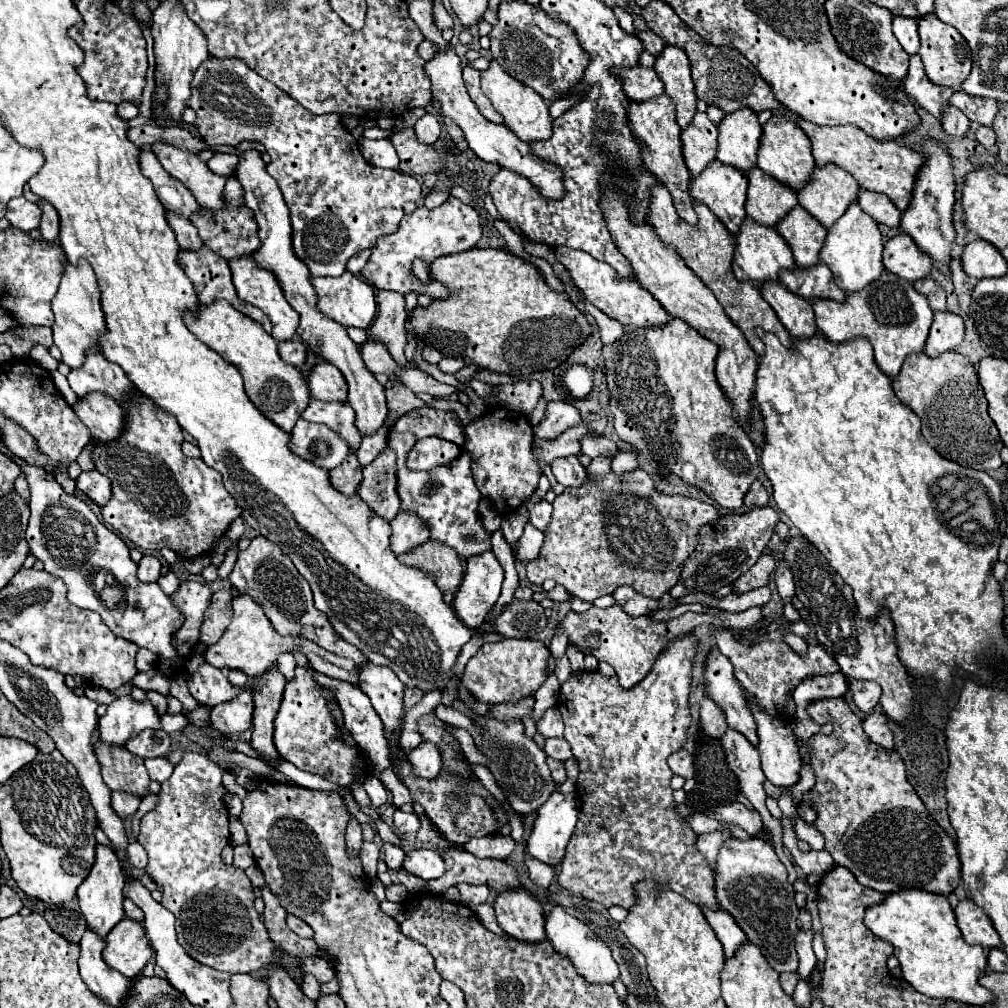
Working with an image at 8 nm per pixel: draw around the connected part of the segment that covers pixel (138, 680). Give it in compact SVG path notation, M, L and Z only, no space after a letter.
M155 668L147 672L139 672L137 676L131 680L127 686L122 686L117 690L112 690L117 696L123 696L129 694L133 686L142 688L144 691L154 690L164 696L170 694L170 683L169 678L159 674Z

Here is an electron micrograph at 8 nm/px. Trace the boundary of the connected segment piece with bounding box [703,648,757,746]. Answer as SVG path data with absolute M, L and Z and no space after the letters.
M717 648L707 654L705 660L705 694L723 708L729 728L741 732L753 746L757 746L757 726L749 712L741 684L731 672L731 662Z

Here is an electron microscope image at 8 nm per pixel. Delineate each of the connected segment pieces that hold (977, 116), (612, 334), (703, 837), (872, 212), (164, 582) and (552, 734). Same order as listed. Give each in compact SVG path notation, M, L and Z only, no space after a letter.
M957 90L953 92L951 100L949 100L953 106L957 106L959 110L965 112L965 116L971 120L971 122L979 122L983 126L991 126L993 120L995 120L995 114L999 112L999 106L995 100L987 100L987 98L975 98L975 96L969 96L965 94L963 90Z
M585 300L585 310L597 320L599 336L601 336L601 342L603 342L603 344L611 344L611 342L615 342L619 336L623 336L623 332L625 332L623 324L619 324L617 320L611 320L611 318L605 316L601 310L597 310L595 306L591 306L587 300Z
M715 830L715 832L707 832L707 834L699 834L695 848L705 856L707 864L711 866L711 870L715 872L715 856L719 854L719 848L723 846L723 840L731 840L735 838L729 830Z
M861 190L857 196L857 204L863 208L863 212L867 212L879 224L885 224L889 228L901 226L901 210L897 210L895 204L887 200L887 196Z
M169 570L167 574L161 574L159 576L159 580L157 580L157 584L159 584L159 588L167 594L167 596L171 596L177 588L179 588L179 580L177 580L177 576Z
M549 708L541 720L537 722L537 732L547 738L563 738L563 720L557 712L557 708Z

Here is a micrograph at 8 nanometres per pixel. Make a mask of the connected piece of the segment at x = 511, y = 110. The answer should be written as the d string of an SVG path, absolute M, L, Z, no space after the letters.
M491 60L489 68L481 72L481 90L491 100L493 108L503 116L505 124L525 142L529 140L547 140L553 132L551 128L551 116L549 116L549 102L543 100L535 90L521 84L519 80L511 78L503 68Z

